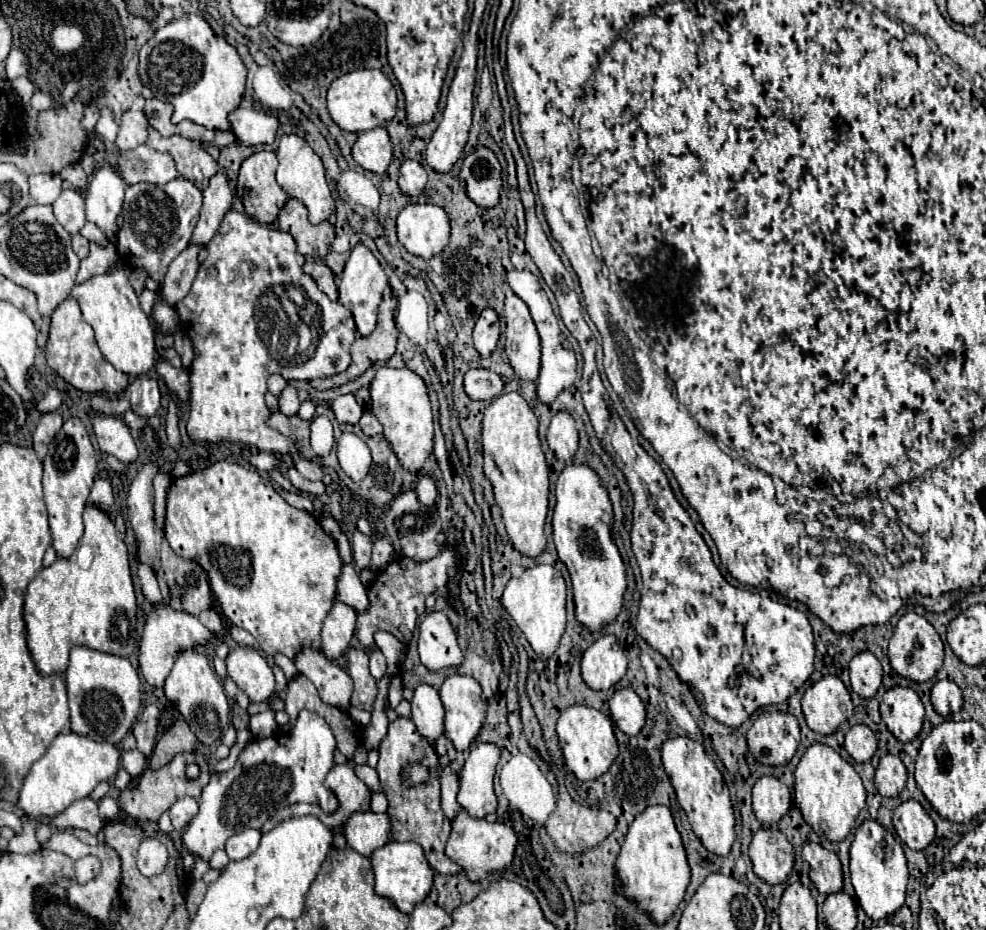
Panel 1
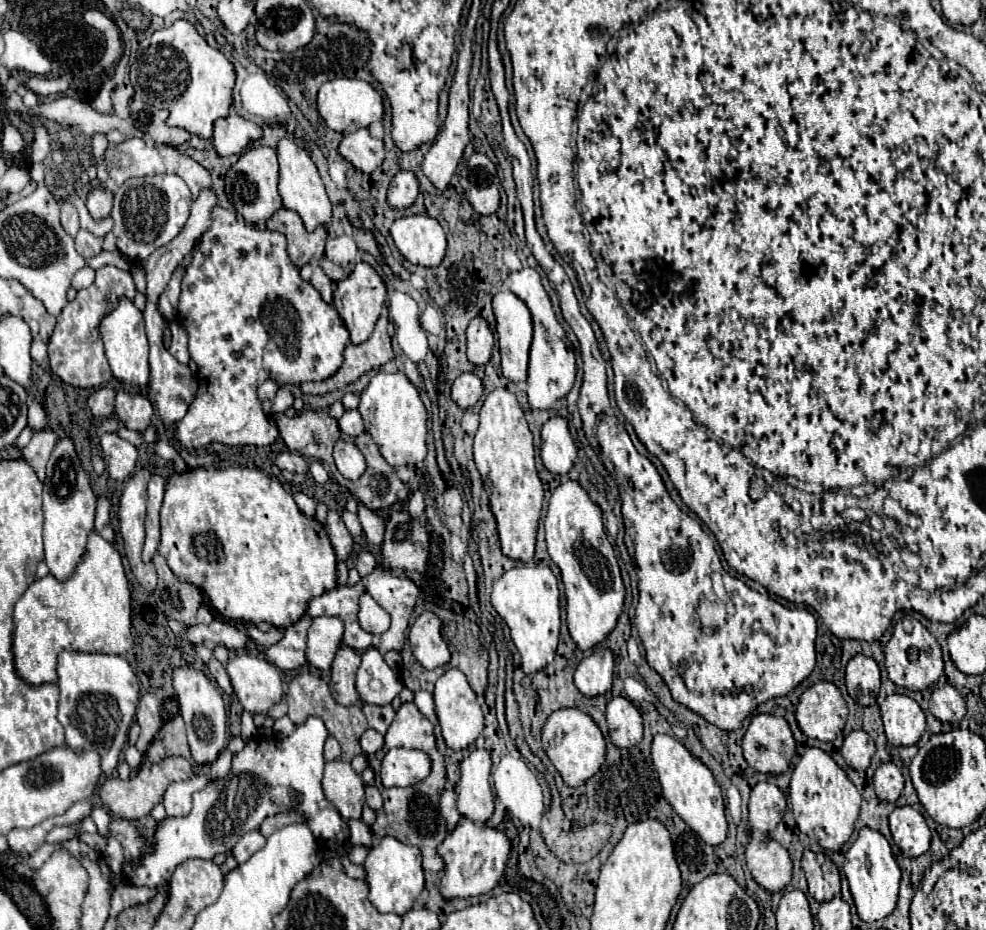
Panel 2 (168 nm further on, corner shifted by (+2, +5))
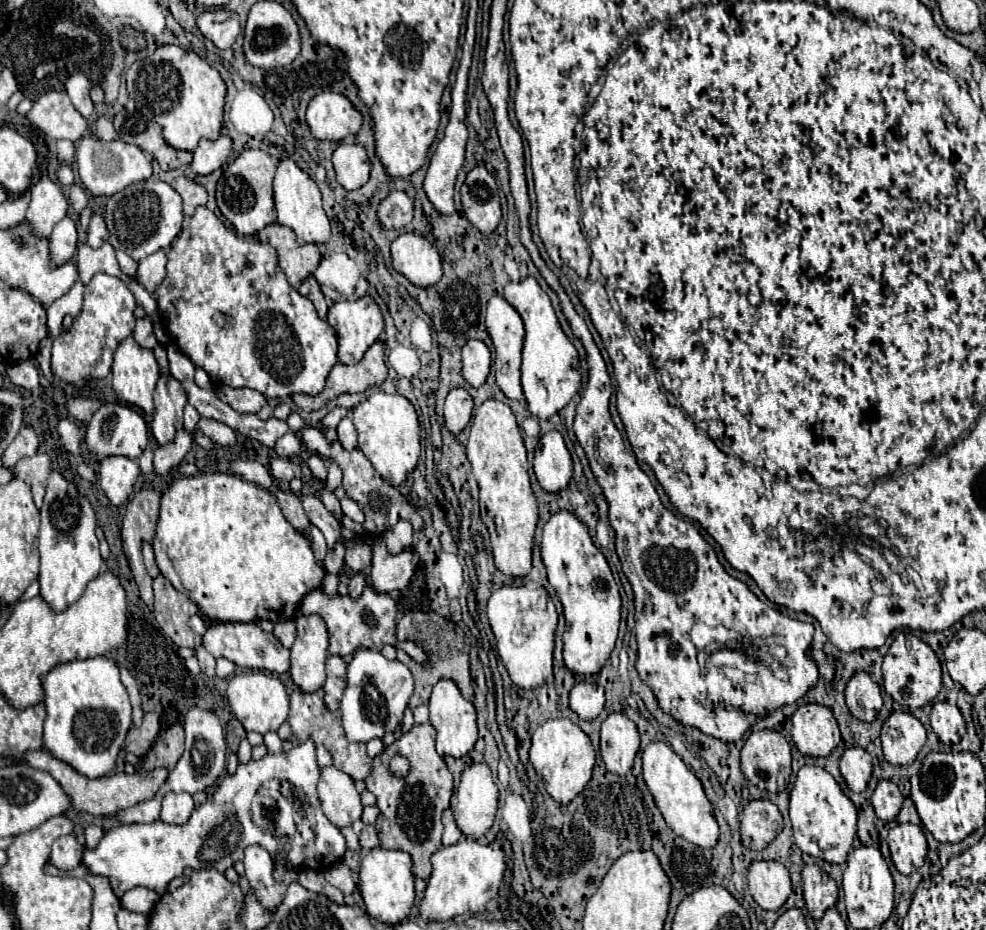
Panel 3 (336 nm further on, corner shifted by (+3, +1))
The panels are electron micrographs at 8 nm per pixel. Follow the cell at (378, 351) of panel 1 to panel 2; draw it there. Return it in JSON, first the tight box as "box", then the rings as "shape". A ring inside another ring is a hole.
{"box":[300,315,394,395],"shape":[[[380,315],[370,339],[360,345],[352,345],[352,343],[346,345],[342,367],[330,379],[316,381],[316,383],[302,383],[300,385],[302,393],[322,395],[322,393],[336,391],[338,387],[346,387],[348,383],[354,383],[354,379],[358,379],[362,373],[388,363],[394,357],[390,335],[388,335],[388,325],[390,325],[388,317]]]}

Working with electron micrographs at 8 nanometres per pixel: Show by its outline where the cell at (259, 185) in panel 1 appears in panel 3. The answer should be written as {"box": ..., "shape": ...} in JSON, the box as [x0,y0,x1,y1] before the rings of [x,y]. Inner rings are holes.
{"box":[217,149,277,237],"shape":[[[247,149],[235,157],[233,163],[223,171],[223,177],[217,181],[217,205],[223,217],[235,227],[243,237],[255,235],[263,227],[275,223],[273,207],[273,177],[277,169],[277,159],[269,157],[265,151]]]}

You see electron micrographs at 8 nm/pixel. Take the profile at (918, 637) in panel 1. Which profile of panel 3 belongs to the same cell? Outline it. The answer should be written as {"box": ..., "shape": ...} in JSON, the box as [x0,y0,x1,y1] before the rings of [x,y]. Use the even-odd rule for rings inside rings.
{"box":[883,631,941,709],"shape":[[[901,631],[883,661],[883,687],[893,701],[909,709],[917,709],[935,701],[937,693],[941,691],[941,663],[935,651],[917,635]]]}

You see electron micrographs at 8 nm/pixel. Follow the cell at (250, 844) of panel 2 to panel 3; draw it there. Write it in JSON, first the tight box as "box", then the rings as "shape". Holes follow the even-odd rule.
{"box":[243,845,297,911],"shape":[[[259,845],[247,847],[243,863],[245,863],[249,885],[257,897],[257,901],[261,903],[261,907],[265,911],[275,911],[281,905],[287,887],[297,881],[297,871],[287,873],[285,879],[273,881],[275,879],[273,861],[271,861],[269,853]]]}

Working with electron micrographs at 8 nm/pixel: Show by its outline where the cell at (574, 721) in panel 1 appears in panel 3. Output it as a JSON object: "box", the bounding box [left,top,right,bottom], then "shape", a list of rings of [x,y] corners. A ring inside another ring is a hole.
{"box":[529,719,595,805],"shape":[[[551,719],[537,727],[529,749],[529,761],[541,775],[545,791],[559,805],[569,805],[589,783],[595,765],[595,751],[589,737],[571,719]]]}

